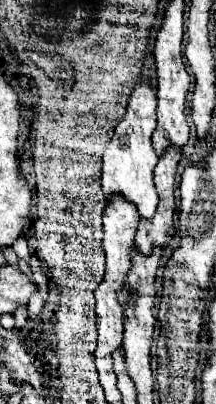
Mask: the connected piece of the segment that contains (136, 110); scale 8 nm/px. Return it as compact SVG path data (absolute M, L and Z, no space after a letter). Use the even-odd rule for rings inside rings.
M139 80L135 86L127 114L115 128L115 134L111 142L107 144L105 156L103 156L103 174L101 174L101 188L105 200L109 200L113 194L119 194L127 198L127 202L133 202L139 210L141 218L153 218L155 208L157 208L157 190L153 184L153 168L157 162L157 154L151 144L151 134L157 126L157 116L155 116L155 106L157 106L157 96L155 88L149 86L149 82Z

